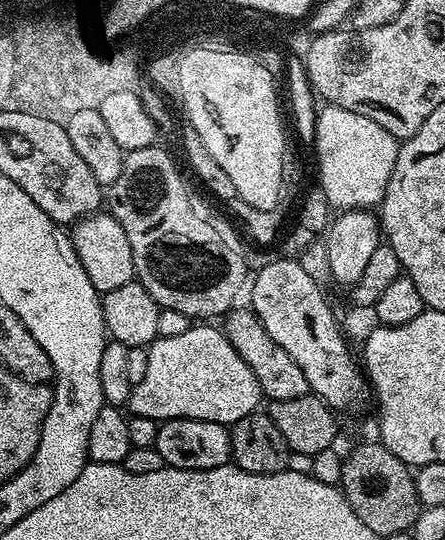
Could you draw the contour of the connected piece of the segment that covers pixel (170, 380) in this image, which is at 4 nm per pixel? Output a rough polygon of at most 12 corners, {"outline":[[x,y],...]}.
{"outline":[[214,324],[145,347],[128,410],[227,428],[259,409]]}

